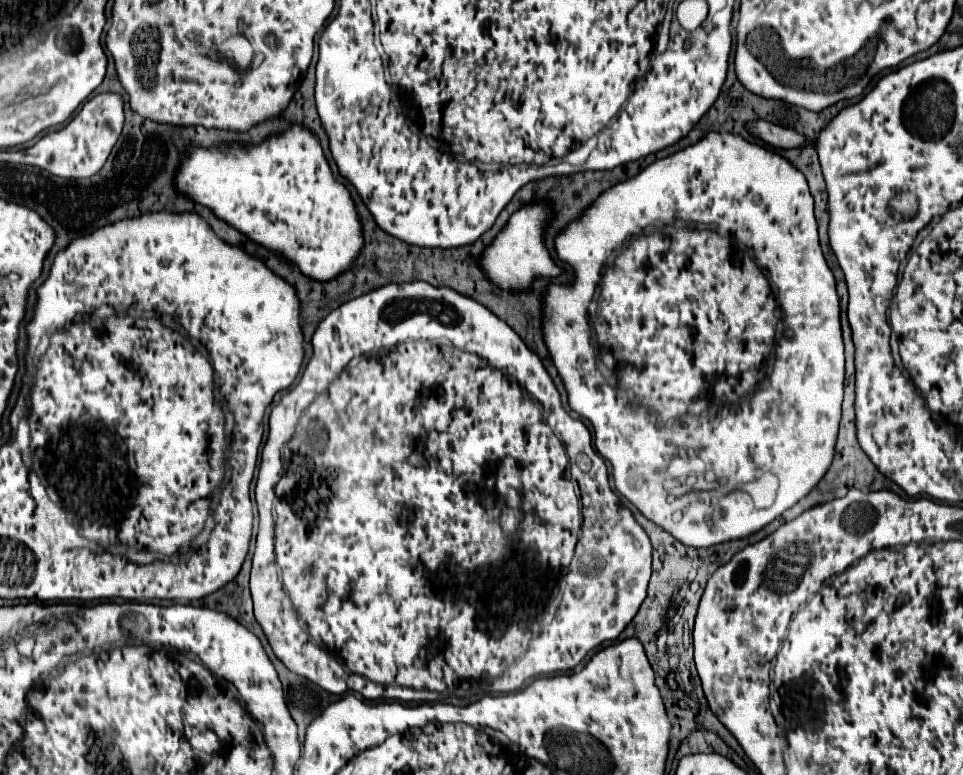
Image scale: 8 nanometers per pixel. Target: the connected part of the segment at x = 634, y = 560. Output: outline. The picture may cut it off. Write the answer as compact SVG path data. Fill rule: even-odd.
M415 280L415 282L405 282L405 284L387 284L387 286L383 286L383 288L377 288L377 290L371 290L371 292L367 292L367 294L363 294L363 296L359 296L359 298L355 298L355 300L349 300L349 302L345 302L345 304L341 304L341 306L339 306L339 308L335 308L335 310L333 310L333 312L331 312L331 314L329 314L329 316L327 316L327 320L323 320L323 322L321 322L321 324L319 324L319 328L317 328L317 330L315 330L315 334L313 334L313 340L311 340L311 344L313 344L313 356L311 356L311 360L309 360L309 364L307 364L307 368L305 368L305 372L303 372L303 376L301 376L301 380L299 380L299 384L297 384L297 386L295 386L295 388L293 388L293 390L287 390L287 392L285 392L285 394L283 394L283 396L281 396L281 400L279 400L279 402L275 402L275 404L273 404L273 406L271 406L271 414L269 414L269 434L267 434L267 442L265 442L265 446L263 446L263 454L261 454L261 466L259 466L259 474L257 474L257 486L255 486L255 502L257 502L257 510L259 510L259 532L257 532L257 548L255 548L255 551L254 551L254 554L253 554L253 568L251 568L251 594L253 594L253 610L254 610L254 616L255 616L255 618L257 618L257 622L259 622L259 624L261 624L261 628L263 628L263 632L265 632L265 636L267 636L267 640L269 640L269 644L271 644L271 648L273 648L273 652L275 652L275 656L277 656L277 658L279 658L279 660L281 660L281 662L283 662L283 664L285 664L285 666L287 666L287 668L289 668L289 670L291 670L291 672L295 672L295 674L299 674L299 676L307 676L307 678L309 678L309 680L311 680L311 682L315 682L315 684L319 684L319 686L321 686L321 688L323 688L323 690L327 690L327 692L331 692L331 694L345 694L345 692L347 692L347 690L353 690L353 692L359 692L359 694L361 694L361 696L363 696L363 698L367 698L367 700L375 700L375 698L389 698L389 700L403 700L403 702L431 702L431 692L437 692L437 694L449 694L449 690L453 690L453 692L455 692L455 690L459 690L459 688L461 688L461 690L465 690L465 696L483 696L483 694L497 694L497 692L513 692L513 690L519 690L519 688L521 688L521 686L523 686L523 682L525 682L525 680L529 680L529 678L533 678L533 676L541 676L541 674L553 674L553 672L569 672L569 670L573 670L573 668L575 668L575 666L577 666L577 664L579 664L579 662L581 662L581 660L583 660L583 658L585 658L585 656L587 656L587 654L589 654L589 652L591 652L591 650L593 650L593 648L597 648L597 646L601 646L601 644L603 644L603 642L609 642L609 640L615 640L615 638L617 638L617 636L619 636L619 634L621 634L621 632L623 632L623 628L625 628L625 626L627 626L627 624L629 624L629 622L631 622L631 620L633 620L633 616L635 616L635 614L637 614L637 610L639 610L639 606L641 606L641 602L643 602L643 600L645 600L645 596L647 596L647 582L649 582L649 576L651 576L651 542L649 542L649 540L647 540L647 534L645 534L645 530L643 530L643 528L641 528L641 526L639 526L639 524L637 524L637 522L635 522L635 518L633 518L633 514L631 514L631 510L629 510L629 508L627 508L627 506L625 506L625 505L623 505L623 504L621 504L621 503L620 503L620 500L619 500L619 497L618 497L618 496L617 496L617 494L616 494L616 493L615 493L615 492L613 492L613 490L611 490L611 486L609 486L609 474L607 474L607 466L605 466L605 460L603 460L603 458L601 458L601 456L599 456L599 454L597 454L597 452L595 452L595 450L593 450L593 446L591 446L591 434L589 434L589 430L587 430L587 426L585 426L585 424L583 424L583 422L581 422L581 420L575 420L575 418L571 418L571 416L569 416L569 412L567 412L567 410L565 410L565 408L563 408L563 404L561 404L561 396L559 396L559 392L557 392L557 388L555 388L555 384L553 384L553 380L551 380L551 376L549 376L549 374L547 374L547 370L545 370L545 366L543 366L543 362L541 362L541 360L539 360L539 356L537 356L537 354L535 354L535 352L531 352L531 350L529 350L529 348L527 348L527 346L525 346L525 342L523 342L523 340L521 340L521 338L519 338L519 336L517 336L517 334L515 334L515 332L513 332L513 330L511 330L511 328L509 328L509 326L507 326L507 324L505 324L505 322L503 322L503 320L499 320L499 318L497 318L497 316L495 316L495 314L493 314L493 312L489 312L489 310L487 310L487 308L485 308L485 306L483 306L483 304L479 304L479 302L475 302L475 300L471 300L471 298L467 298L467 296L463 296L463 294L459 294L459 292L455 292L455 290L451 290L451 288L435 288L435 286L431 286L431 284L427 284L427 282L421 282L421 280ZM579 454L587 454L587 456L589 456L589 458L591 458L591 470L589 470L589 472L583 472L583 470L579 470L579 466L577 466L577 462L575 462L575 458L577 458L577 456L579 456ZM567 456L569 456L569 460L571 460L571 476L575 476L575 480L579 480L579 490L581 490L581 500L583 500L583 512L581 512L581 500L579 500L579 496L575 496L575 482L573 482L573 480L571 480L571 478L569 478L569 476L567 476L567 470L565 470L565 468L567 468ZM281 472L283 472L283 478L291 478L291 480L289 480L289 486L287 486L287 488L285 488L285 494L277 494L277 488L275 488L275 484L277 484L277 482L279 482L279 478L281 478Z

